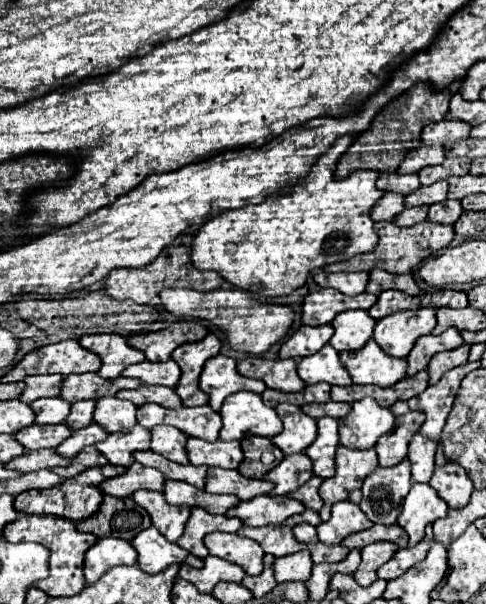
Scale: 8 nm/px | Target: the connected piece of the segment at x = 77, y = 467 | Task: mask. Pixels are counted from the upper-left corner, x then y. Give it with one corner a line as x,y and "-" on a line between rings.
84,447
72,461
68,467
54,467
54,471
58,475
62,475
62,479
70,479
70,477
76,477
78,473
90,469
90,467
98,467
98,465
104,465
106,459
102,455
98,455
98,451
94,447

